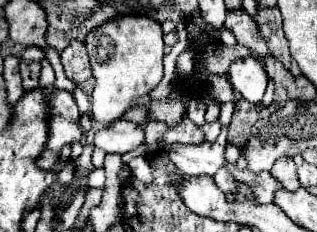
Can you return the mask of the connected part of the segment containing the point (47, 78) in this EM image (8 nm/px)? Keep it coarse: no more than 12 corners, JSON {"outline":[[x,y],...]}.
{"outline":[[47,57],[41,61],[39,87],[51,87],[55,81],[53,67]]}

